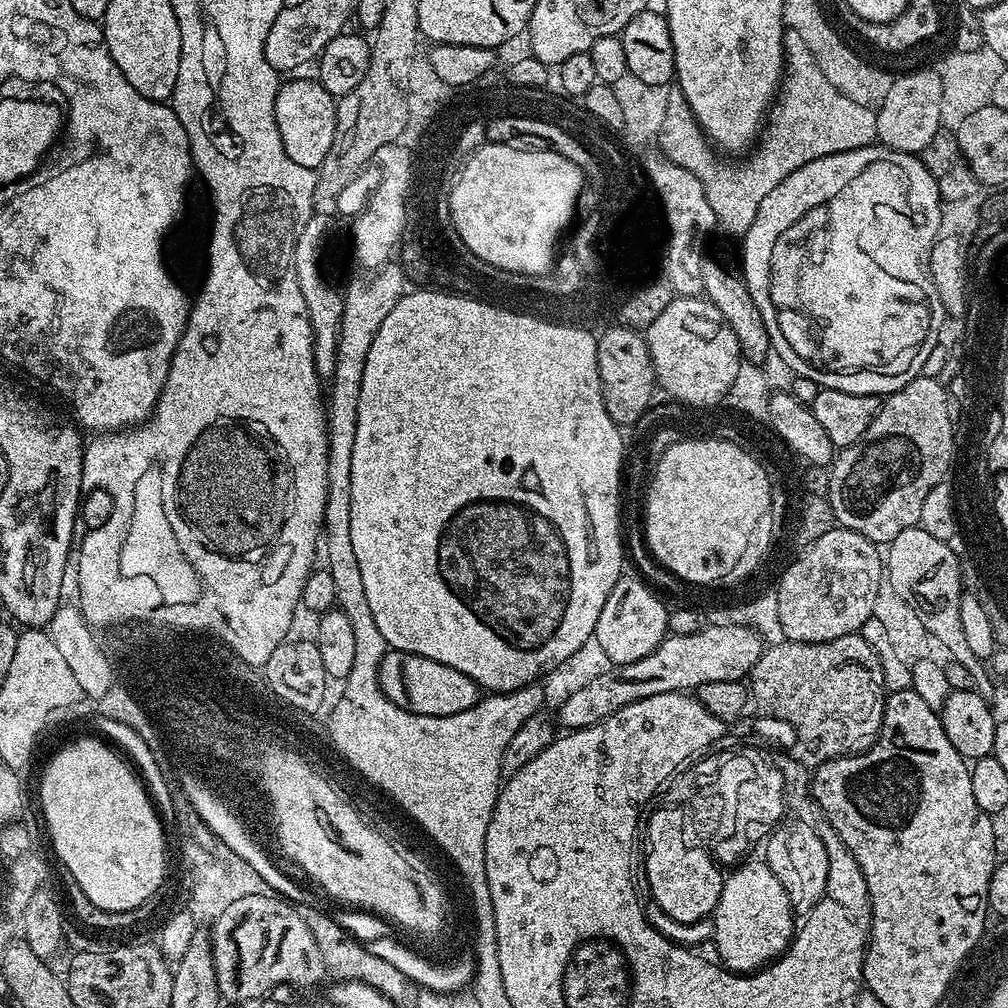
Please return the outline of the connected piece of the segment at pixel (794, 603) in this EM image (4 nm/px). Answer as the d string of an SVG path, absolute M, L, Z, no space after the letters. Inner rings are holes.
M837 526L803 552L776 586L778 618L785 639L824 642L857 633L873 617L874 602L884 582L884 562L877 545L857 531Z

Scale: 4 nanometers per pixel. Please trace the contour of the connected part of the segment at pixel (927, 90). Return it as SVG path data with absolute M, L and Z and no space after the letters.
M925 66L897 75L891 81L889 93L876 113L876 139L895 152L922 154L926 146L942 130L942 78L931 67Z

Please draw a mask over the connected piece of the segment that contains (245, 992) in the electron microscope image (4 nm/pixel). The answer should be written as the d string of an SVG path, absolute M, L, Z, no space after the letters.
M252 893L250 895L243 895L234 900L230 905L226 906L222 914L218 915L210 924L210 935L212 942L212 954L214 962L214 970L217 974L217 990L219 992L219 999L226 1002L229 1000L232 1004L244 1004L247 1000L253 1002L259 1001L263 997L267 997L273 990L280 990L284 987L283 984L297 984L298 987L304 988L307 984L316 984L320 979L325 978L326 969L323 962L323 952L318 950L318 940L314 938L312 929L308 925L308 921L304 916L300 916L299 912L290 902L284 898L274 895L273 893Z

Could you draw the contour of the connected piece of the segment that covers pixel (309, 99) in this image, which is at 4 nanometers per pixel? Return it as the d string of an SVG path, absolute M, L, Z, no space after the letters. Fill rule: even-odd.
M285 79L281 83L274 106L276 125L278 134L282 134L282 146L286 154L290 154L290 159L298 162L298 166L316 170L329 153L334 139L336 105L337 101L320 85L319 79Z

